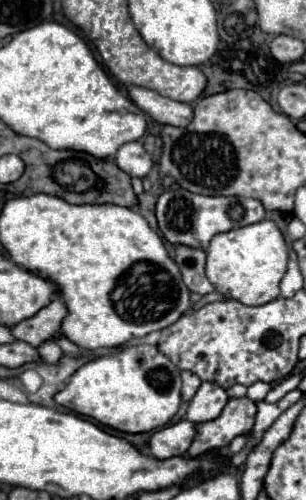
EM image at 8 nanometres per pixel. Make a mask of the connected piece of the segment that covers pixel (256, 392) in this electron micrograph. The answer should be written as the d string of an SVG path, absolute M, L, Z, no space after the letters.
M256 382L256 384L252 384L252 386L248 388L248 394L246 394L246 396L248 396L250 400L254 400L254 402L260 402L270 388L272 388L272 386L266 384L266 382Z

